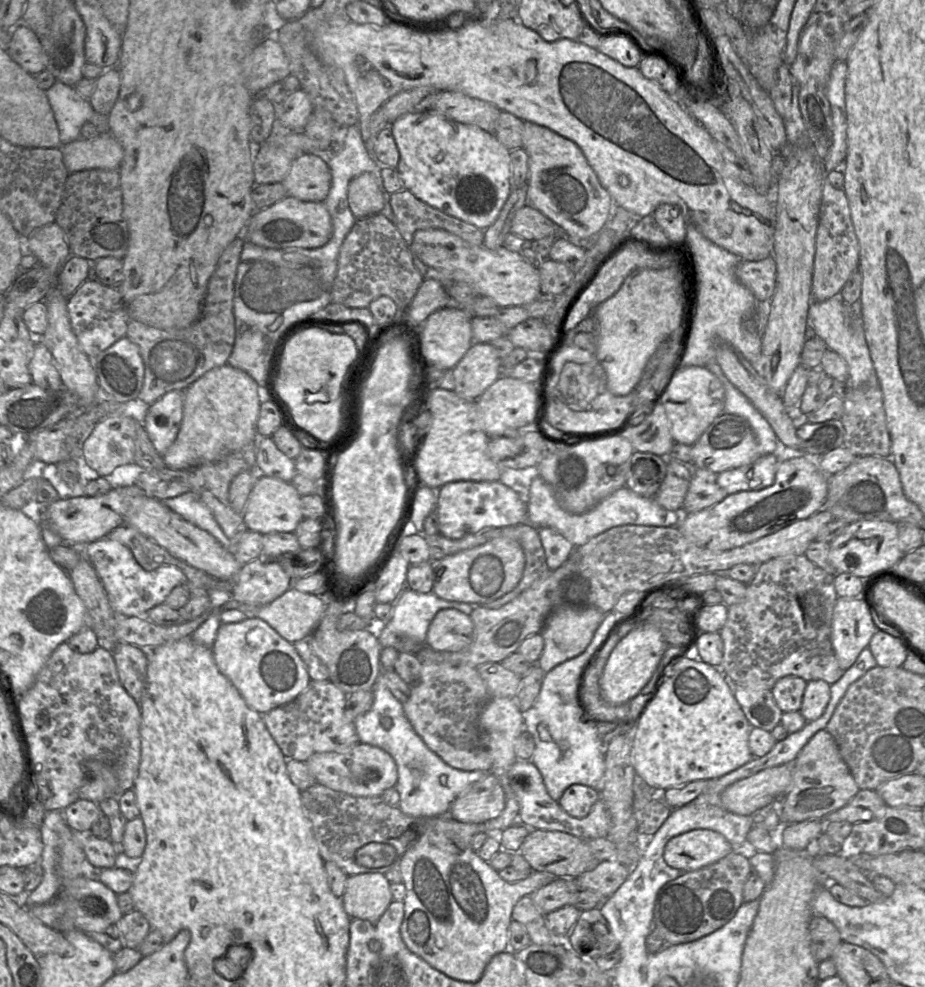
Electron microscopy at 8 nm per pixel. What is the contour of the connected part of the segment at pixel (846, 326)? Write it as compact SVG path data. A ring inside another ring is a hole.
M840 294L822 302L811 301L807 315L807 326L821 338L829 350L836 352L847 364L849 389L859 387L876 375L866 342L863 319L859 304L846 304Z

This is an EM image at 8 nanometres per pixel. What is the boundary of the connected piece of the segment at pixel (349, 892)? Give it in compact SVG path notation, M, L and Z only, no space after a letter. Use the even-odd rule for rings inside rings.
M382 873L348 876L341 900L351 919L376 922L393 901L390 882Z

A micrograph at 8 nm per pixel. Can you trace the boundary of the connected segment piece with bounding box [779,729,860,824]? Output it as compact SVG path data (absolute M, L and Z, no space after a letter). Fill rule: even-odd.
M825 729L820 730L806 743L794 760L792 783L784 796L779 821L792 824L810 819L823 819L829 813L847 805L859 790L833 736Z

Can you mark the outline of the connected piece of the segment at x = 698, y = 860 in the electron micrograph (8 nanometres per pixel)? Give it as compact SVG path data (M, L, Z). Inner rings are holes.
M695 829L671 838L663 858L668 866L690 872L713 864L732 852L732 845L722 834Z

